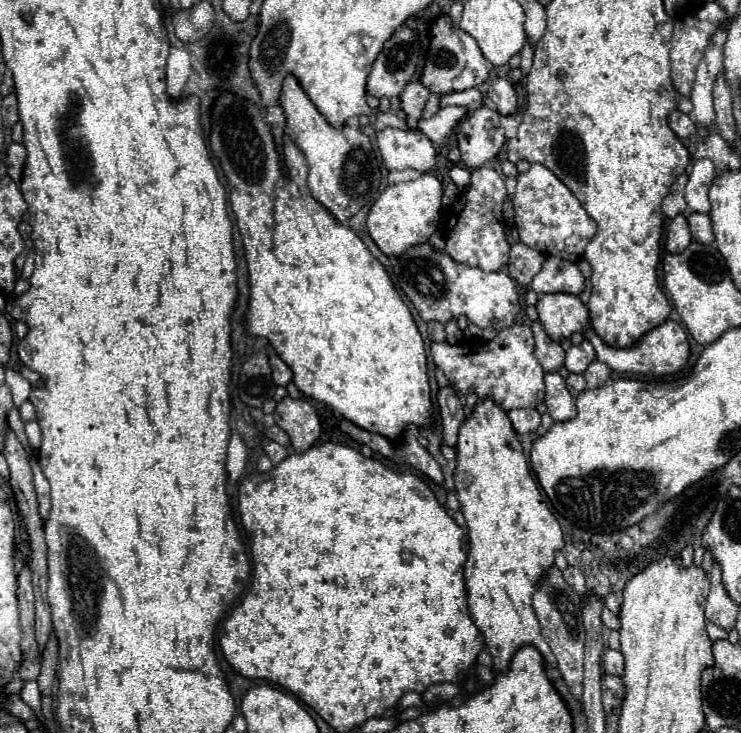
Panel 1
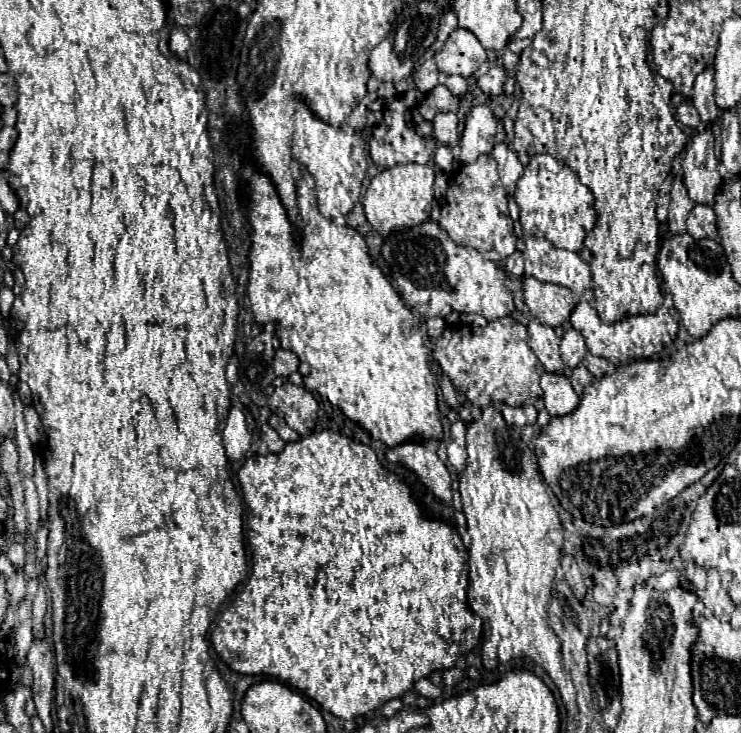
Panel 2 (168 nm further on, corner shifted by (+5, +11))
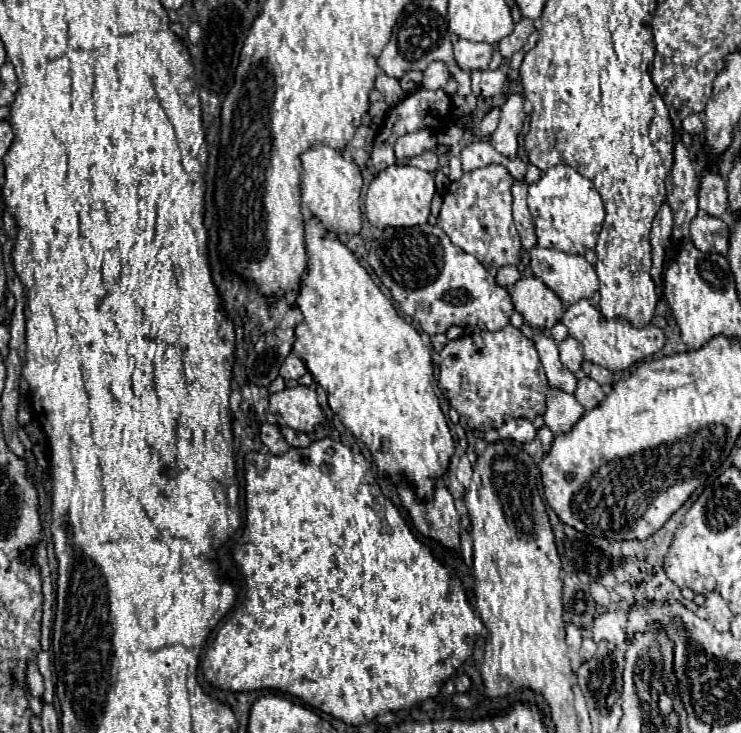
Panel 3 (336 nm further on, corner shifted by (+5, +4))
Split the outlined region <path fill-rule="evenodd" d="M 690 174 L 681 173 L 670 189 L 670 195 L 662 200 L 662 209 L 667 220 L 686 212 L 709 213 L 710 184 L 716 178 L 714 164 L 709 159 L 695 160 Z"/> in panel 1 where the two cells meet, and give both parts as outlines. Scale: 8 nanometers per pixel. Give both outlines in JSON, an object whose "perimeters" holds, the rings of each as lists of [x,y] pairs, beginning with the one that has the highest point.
{"perimeters":[[[[709,159],[695,160],[692,169],[684,191],[688,209],[692,212],[709,213],[711,204],[708,191],[716,178],[714,164]]],[[[681,173],[670,189],[670,195],[662,200],[662,209],[667,220],[675,218],[679,214],[686,214],[689,212],[687,202],[684,197],[684,191],[688,182],[688,174]]]]}

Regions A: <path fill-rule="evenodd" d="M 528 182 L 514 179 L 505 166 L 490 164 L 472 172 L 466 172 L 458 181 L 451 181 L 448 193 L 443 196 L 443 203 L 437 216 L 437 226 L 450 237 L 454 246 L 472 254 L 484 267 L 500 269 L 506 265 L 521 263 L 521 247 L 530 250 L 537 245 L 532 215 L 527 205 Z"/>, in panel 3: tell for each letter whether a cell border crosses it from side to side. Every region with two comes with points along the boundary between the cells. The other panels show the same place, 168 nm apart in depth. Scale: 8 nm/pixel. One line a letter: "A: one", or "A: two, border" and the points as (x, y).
A: two, border (514, 179), (509, 190), (511, 194), (511, 215), (520, 238), (521, 246)

